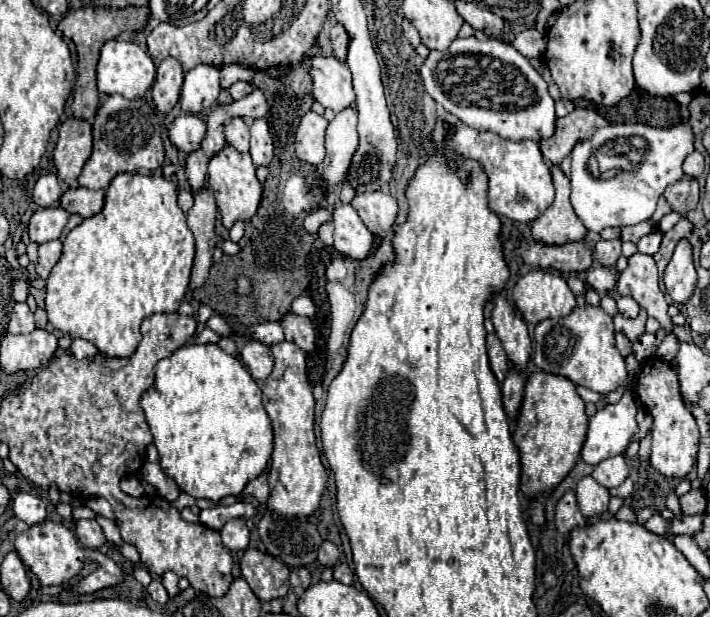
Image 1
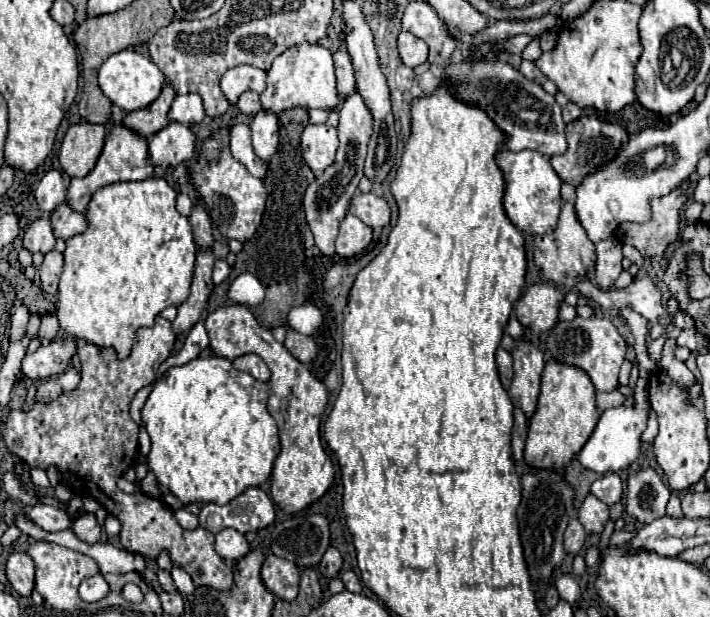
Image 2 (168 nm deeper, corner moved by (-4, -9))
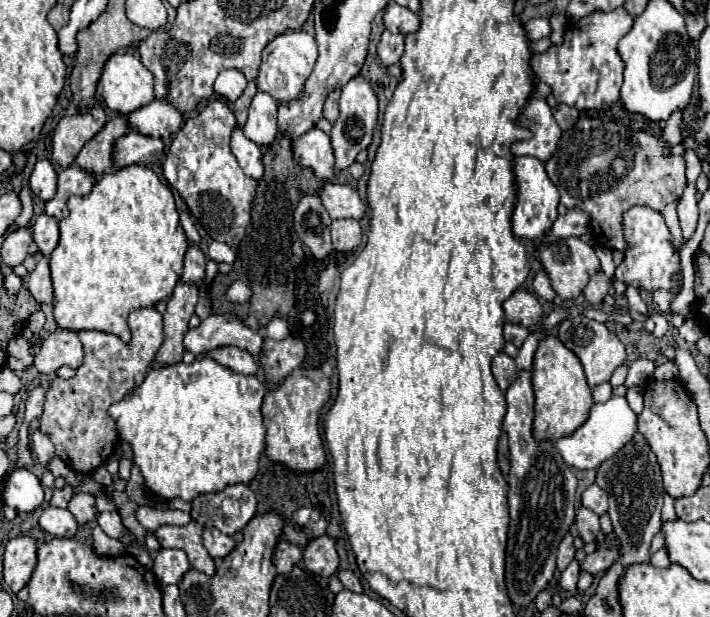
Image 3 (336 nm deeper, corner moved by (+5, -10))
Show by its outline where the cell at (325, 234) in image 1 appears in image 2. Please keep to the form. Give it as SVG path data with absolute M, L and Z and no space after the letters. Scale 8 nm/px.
M359 93L349 95L345 99L345 103L341 105L339 111L339 149L337 149L337 159L331 167L327 167L323 171L321 177L317 177L305 191L303 197L303 209L305 209L305 217L307 217L307 225L315 235L315 245L319 247L319 251L323 255L333 255L333 243L337 237L337 229L341 219L347 213L347 207L357 191L357 185L363 177L363 161L365 161L365 153L367 153L367 143L369 137L373 133L373 125L371 125L371 115L367 111L367 107L363 105L363 99Z

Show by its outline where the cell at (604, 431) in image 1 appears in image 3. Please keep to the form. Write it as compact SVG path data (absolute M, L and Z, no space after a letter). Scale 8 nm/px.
M612 396L608 402L594 404L590 408L588 420L570 436L562 436L554 440L554 446L558 448L558 452L562 454L568 466L574 466L578 470L590 470L590 468L598 468L604 460L614 456L624 444L628 444L634 432L636 432L636 414L628 406L626 398Z

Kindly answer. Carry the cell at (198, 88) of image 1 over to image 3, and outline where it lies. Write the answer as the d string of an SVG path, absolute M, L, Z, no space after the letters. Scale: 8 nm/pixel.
M154 100L152 104L146 104L130 112L126 116L126 122L130 124L130 130L136 130L152 138L162 138L164 142L168 142L170 136L180 130L182 114L168 102Z

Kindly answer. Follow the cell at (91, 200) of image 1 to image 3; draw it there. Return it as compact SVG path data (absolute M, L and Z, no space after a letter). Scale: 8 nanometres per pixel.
M40 214L32 226L32 238L38 246L38 250L44 254L44 256L50 256L52 250L56 248L58 244L58 220L54 220L52 216L46 216L46 214Z

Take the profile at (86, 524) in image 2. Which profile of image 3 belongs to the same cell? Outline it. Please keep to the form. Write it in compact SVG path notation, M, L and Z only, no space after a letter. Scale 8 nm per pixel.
M76 492L68 504L68 510L74 514L74 518L80 522L80 524L86 524L86 522L92 522L94 516L96 516L96 506L94 506L94 496L88 494L88 492Z

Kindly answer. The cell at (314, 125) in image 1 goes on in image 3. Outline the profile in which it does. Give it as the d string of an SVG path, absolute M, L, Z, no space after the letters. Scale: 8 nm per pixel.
M312 128L298 136L292 142L292 150L294 160L302 168L310 168L318 180L324 182L334 176L334 150L330 138L322 130Z

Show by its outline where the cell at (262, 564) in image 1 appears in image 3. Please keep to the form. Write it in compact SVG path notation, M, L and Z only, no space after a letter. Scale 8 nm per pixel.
M286 540L278 542L276 552L274 552L274 566L278 574L288 574L292 566L302 558L302 552L304 548L298 548L298 544L290 544Z

